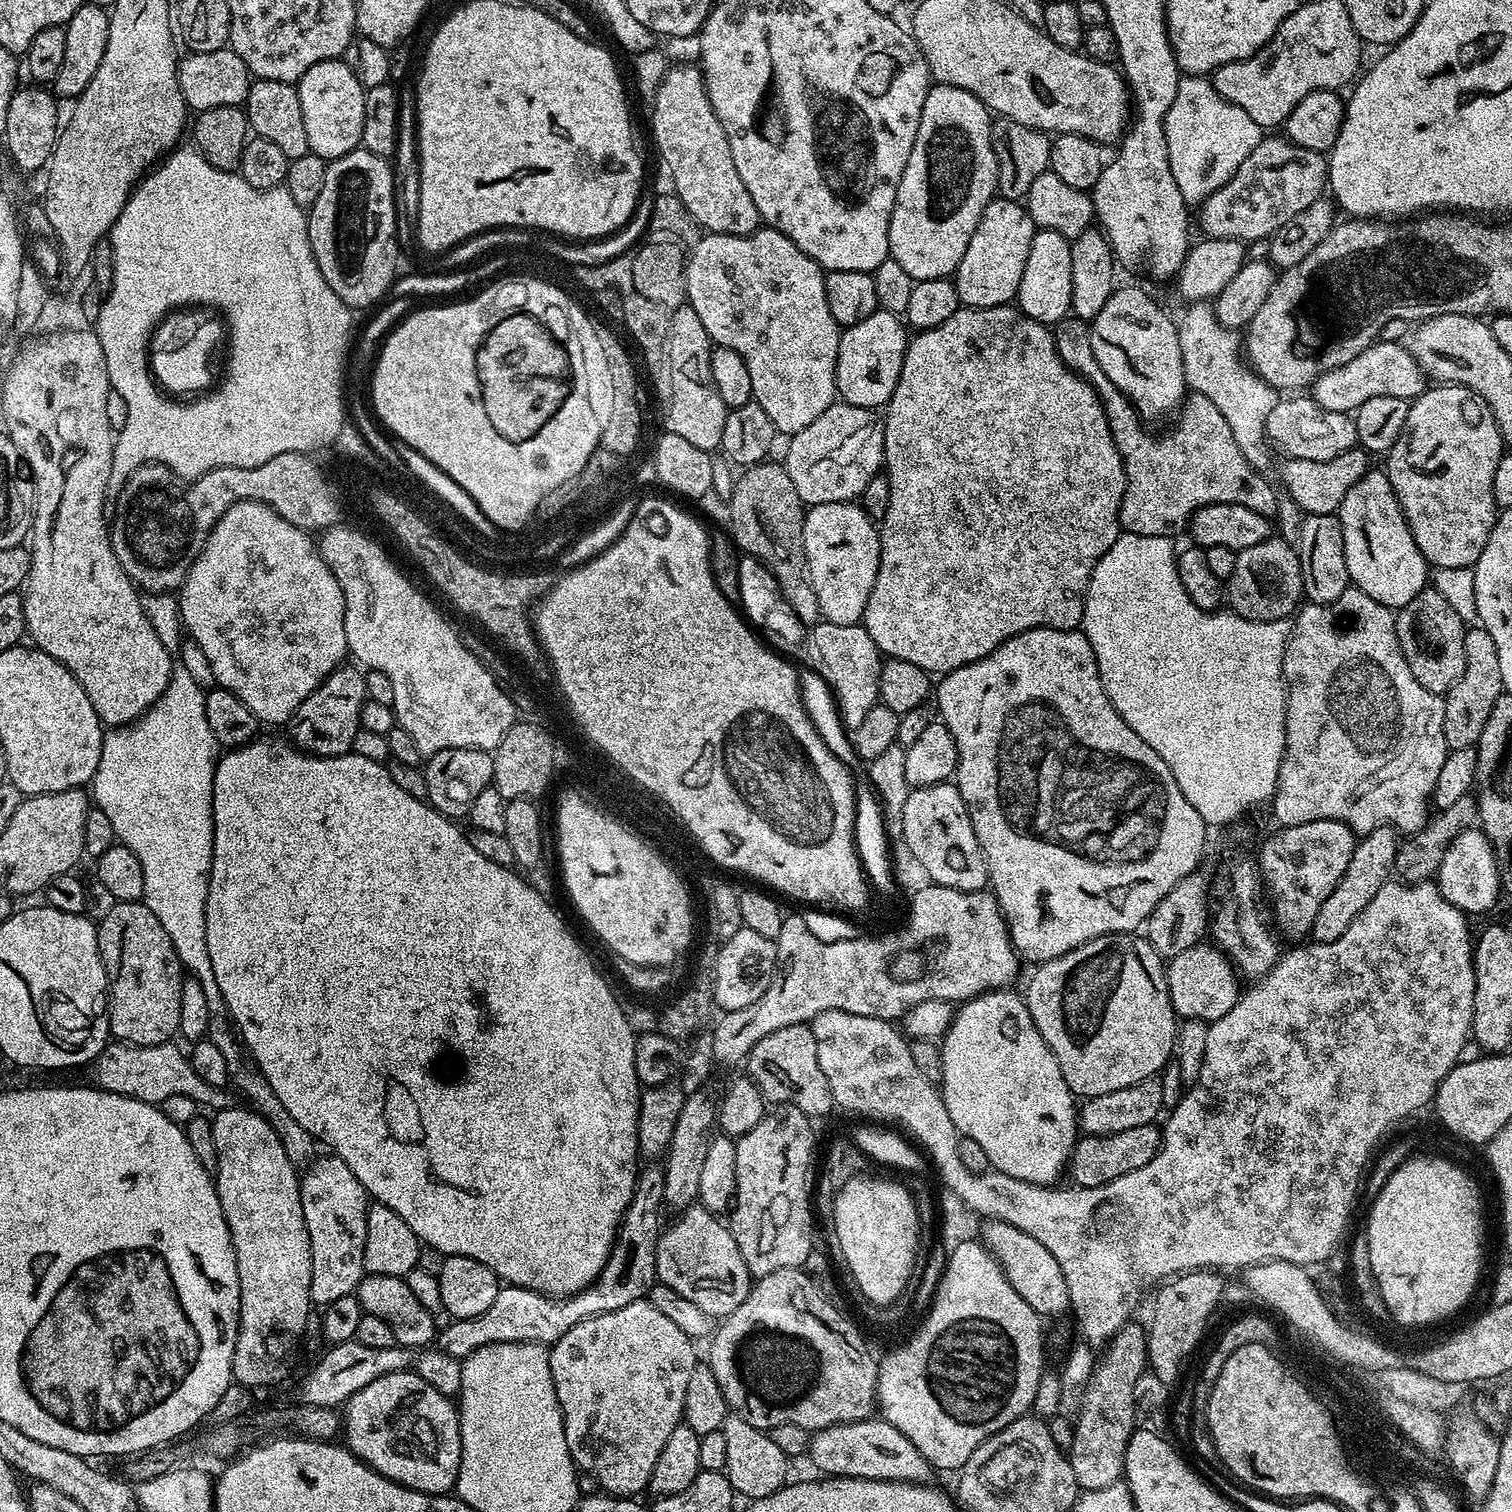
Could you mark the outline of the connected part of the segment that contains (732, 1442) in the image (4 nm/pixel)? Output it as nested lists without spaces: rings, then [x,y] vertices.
[[[729,1414],[724,1419],[720,1432],[726,1434],[726,1466],[723,1473],[737,1497],[745,1496],[745,1501],[748,1502],[761,1500],[784,1487],[789,1479],[790,1457],[782,1454],[778,1446],[774,1446],[771,1435],[765,1429],[750,1426],[746,1418]]]

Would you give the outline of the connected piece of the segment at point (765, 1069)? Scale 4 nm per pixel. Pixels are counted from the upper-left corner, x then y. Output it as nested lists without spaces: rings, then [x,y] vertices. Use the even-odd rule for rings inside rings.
[[[807,1023],[795,1024],[782,1030],[774,1030],[752,1047],[752,1053],[746,1061],[747,1075],[760,1087],[765,1101],[776,1106],[784,1106],[794,1101],[795,1107],[801,1108],[805,1116],[817,1118],[833,1111],[834,1105],[830,1086],[826,1082],[826,1074],[822,1074],[822,1066],[818,1066],[818,1050],[814,1042],[814,1034]]]

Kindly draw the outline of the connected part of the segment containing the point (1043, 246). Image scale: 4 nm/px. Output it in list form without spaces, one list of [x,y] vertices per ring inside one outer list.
[[[1041,228],[1030,242],[1030,254],[1026,257],[1026,270],[1022,270],[1022,286],[1018,286],[1015,303],[1039,324],[1054,326],[1072,312],[1071,253],[1070,241],[1054,230]]]

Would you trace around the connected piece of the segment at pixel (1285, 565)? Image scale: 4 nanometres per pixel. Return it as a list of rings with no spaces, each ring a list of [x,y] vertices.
[[[1269,538],[1236,553],[1234,574],[1226,581],[1226,604],[1242,618],[1254,622],[1288,620],[1301,607],[1304,596],[1300,553],[1284,540]]]

